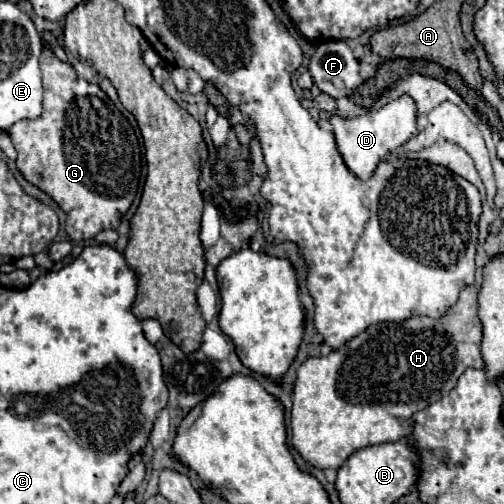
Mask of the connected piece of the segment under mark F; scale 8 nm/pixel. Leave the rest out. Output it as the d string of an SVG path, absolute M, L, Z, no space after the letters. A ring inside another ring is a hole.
M328 40L318 44L314 56L310 58L308 70L320 92L330 94L332 98L348 96L362 84L358 60L344 40Z

